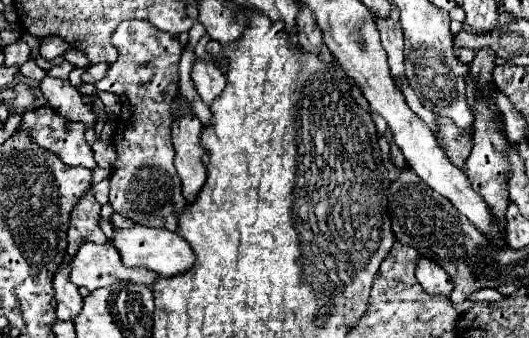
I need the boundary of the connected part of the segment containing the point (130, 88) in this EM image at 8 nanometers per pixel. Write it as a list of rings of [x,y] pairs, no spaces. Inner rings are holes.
[[[144,20],[122,22],[114,30],[110,42],[118,50],[118,60],[110,64],[106,78],[94,84],[100,90],[116,94],[122,104],[122,114],[116,122],[116,132],[112,138],[112,144],[116,148],[116,162],[110,176],[110,206],[114,208],[114,212],[120,212],[122,216],[134,220],[136,224],[146,224],[150,228],[166,228],[174,232],[178,228],[178,212],[182,210],[186,200],[182,196],[180,178],[174,168],[174,148],[170,140],[168,110],[178,92],[178,80],[180,80],[178,64],[180,64],[182,46],[178,42],[178,36],[160,32],[150,22],[144,22]]]

